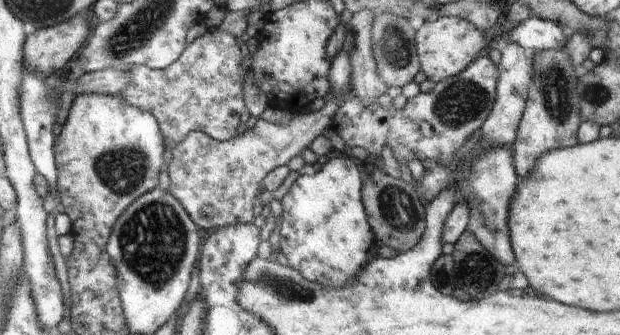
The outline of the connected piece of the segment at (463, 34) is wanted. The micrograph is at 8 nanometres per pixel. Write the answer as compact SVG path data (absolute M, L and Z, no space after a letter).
M442 16L433 21L425 21L419 28L419 56L422 69L427 79L439 82L458 75L474 62L475 56L485 48L485 40L481 29L475 28L469 20L459 17Z

